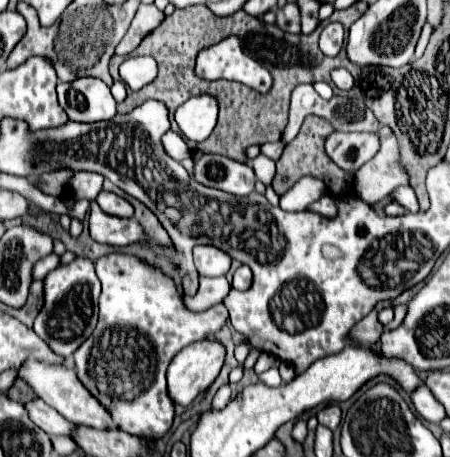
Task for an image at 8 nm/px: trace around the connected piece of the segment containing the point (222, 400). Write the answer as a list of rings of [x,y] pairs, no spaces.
[[[224,384],[218,392],[216,392],[216,396],[214,396],[214,400],[212,400],[212,408],[222,408],[222,406],[226,406],[230,402],[230,384]]]

